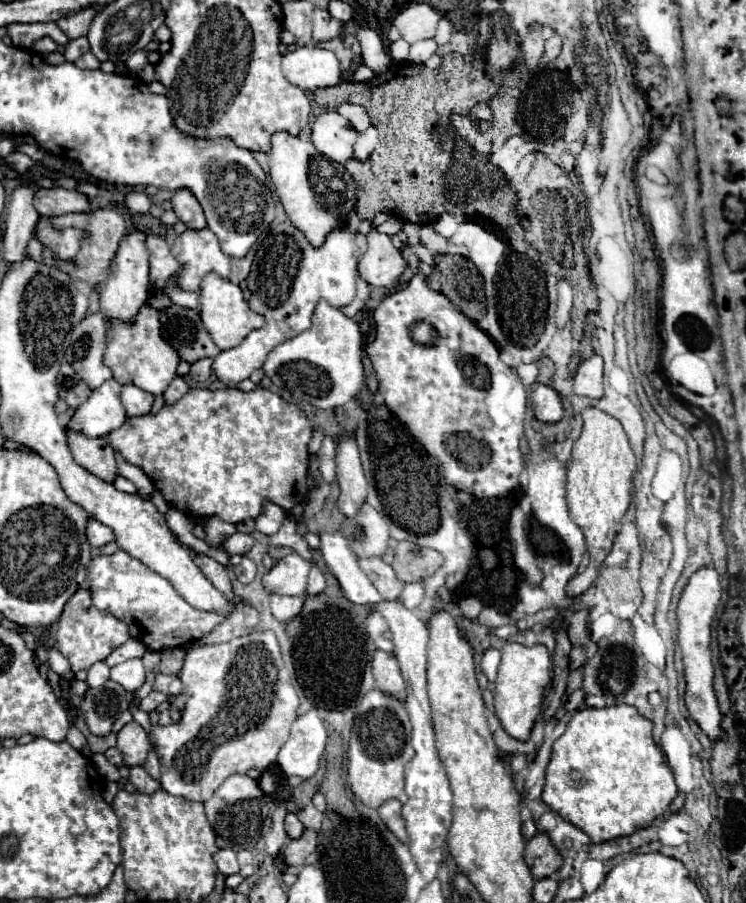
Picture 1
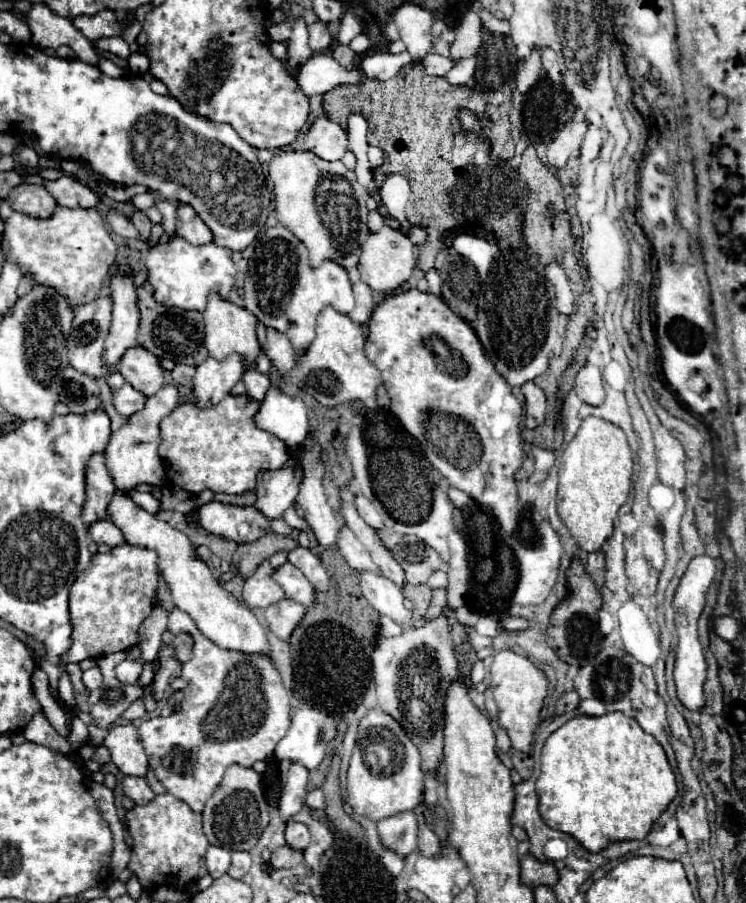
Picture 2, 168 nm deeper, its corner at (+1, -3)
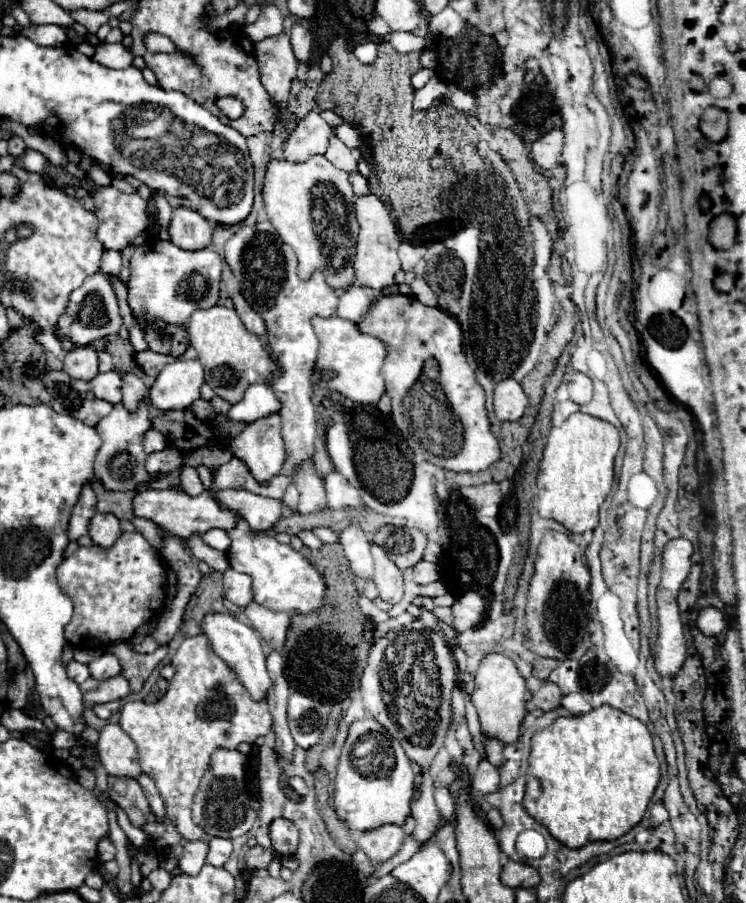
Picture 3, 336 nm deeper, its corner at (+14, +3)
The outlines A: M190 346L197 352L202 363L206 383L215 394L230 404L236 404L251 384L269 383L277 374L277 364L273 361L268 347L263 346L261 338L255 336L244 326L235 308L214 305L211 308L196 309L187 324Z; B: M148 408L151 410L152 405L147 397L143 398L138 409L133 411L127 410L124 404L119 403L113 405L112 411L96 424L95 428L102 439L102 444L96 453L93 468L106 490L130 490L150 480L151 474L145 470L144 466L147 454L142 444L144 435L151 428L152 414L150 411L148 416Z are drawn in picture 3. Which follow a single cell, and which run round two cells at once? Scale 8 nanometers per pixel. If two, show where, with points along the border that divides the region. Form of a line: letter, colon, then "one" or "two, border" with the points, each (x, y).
A: one
B: one

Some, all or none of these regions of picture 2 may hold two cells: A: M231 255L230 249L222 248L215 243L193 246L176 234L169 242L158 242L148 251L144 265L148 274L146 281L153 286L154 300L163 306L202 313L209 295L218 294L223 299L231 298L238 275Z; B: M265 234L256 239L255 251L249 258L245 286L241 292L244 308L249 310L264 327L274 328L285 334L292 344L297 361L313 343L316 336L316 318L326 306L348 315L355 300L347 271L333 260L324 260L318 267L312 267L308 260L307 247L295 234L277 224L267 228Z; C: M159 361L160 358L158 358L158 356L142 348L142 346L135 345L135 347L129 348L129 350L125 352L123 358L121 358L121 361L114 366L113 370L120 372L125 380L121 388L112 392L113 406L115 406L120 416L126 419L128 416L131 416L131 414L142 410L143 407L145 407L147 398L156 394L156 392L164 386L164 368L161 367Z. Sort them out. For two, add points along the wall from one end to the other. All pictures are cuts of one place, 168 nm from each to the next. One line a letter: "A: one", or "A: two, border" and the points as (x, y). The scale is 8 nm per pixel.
A: one
B: one
C: two, border (125, 381), (130, 383), (146, 398)

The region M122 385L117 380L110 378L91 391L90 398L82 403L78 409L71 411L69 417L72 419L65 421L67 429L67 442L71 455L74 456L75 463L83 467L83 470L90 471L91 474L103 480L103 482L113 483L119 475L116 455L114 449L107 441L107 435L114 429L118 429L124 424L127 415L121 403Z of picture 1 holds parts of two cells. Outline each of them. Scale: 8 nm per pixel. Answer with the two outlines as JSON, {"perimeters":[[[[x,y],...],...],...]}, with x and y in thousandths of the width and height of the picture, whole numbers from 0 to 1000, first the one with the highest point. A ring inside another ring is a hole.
{"perimeters":[[[[147,419],[122,433],[121,441],[105,453],[95,455],[87,475],[107,477],[121,485],[143,485],[153,475],[166,470],[170,460],[162,446],[164,426]]],[[[90,476],[90,489],[101,513],[138,534],[151,535],[160,524],[154,499],[143,485],[121,485],[107,477]]]]}

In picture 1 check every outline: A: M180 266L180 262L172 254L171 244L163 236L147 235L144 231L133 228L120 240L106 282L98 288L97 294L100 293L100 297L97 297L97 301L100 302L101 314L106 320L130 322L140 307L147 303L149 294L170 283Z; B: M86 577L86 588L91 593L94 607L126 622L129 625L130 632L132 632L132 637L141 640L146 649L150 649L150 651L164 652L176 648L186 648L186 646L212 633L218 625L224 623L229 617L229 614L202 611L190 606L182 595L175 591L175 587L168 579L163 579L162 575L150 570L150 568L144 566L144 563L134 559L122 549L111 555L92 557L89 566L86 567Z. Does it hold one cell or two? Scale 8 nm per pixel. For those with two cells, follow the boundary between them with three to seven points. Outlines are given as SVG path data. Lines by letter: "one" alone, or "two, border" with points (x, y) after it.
A: two, border (147, 235), (148, 275), (152, 290)
B: one

